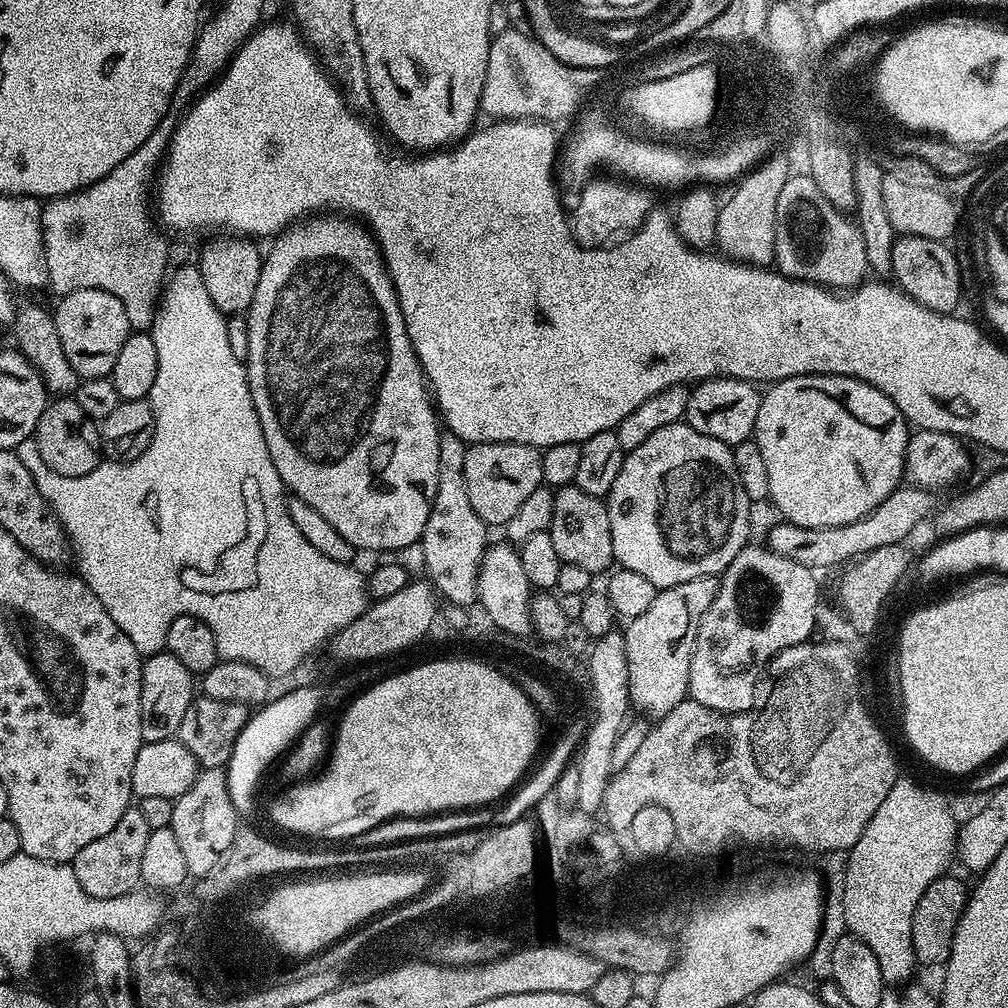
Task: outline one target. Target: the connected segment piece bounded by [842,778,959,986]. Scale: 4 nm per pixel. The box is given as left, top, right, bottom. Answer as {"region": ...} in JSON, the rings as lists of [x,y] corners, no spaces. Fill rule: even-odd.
{"region":[[[898,778],[886,794],[885,801],[878,806],[874,817],[867,823],[866,830],[855,846],[846,854],[842,876],[842,914],[845,928],[858,937],[873,951],[881,967],[885,985],[905,983],[916,968],[912,946],[913,914],[919,898],[926,892],[926,886],[949,871],[951,860],[955,859],[956,838],[959,832],[956,820],[947,798],[940,792],[924,788],[910,780]]]}

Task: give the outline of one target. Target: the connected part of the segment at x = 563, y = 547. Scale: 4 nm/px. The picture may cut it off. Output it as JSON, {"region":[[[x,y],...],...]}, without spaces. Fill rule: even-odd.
{"region":[[[575,484],[555,489],[554,518],[547,532],[550,538],[554,538],[554,550],[558,550],[561,562],[582,566],[582,570],[593,574],[607,573],[613,567],[616,555],[610,530],[610,514],[607,503],[601,497],[586,494],[586,490],[577,488]]]}

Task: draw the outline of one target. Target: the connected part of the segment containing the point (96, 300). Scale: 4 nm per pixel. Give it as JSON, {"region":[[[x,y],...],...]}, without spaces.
{"region":[[[97,288],[74,290],[55,301],[54,315],[58,326],[58,339],[62,341],[62,350],[66,350],[66,359],[79,374],[81,381],[111,377],[114,362],[122,351],[122,342],[130,334],[126,309],[114,294]]]}

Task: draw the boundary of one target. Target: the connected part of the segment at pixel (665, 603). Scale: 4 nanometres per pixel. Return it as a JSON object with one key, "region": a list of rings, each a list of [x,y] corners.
{"region":[[[703,576],[690,578],[690,582],[682,582],[673,588],[661,588],[654,603],[643,614],[627,621],[623,634],[628,698],[631,707],[640,711],[637,713],[648,718],[659,718],[670,714],[678,702],[689,699],[690,658],[696,637],[694,626],[699,624],[700,616],[706,614],[710,602],[714,602],[717,587],[717,577]]]}

